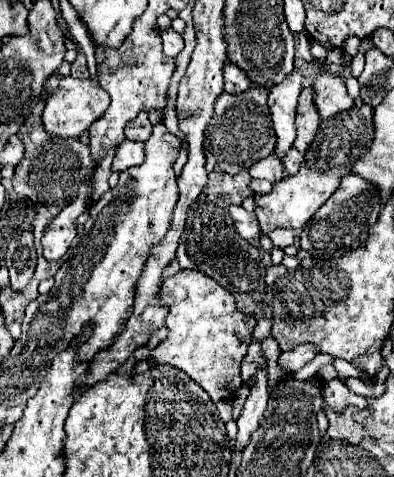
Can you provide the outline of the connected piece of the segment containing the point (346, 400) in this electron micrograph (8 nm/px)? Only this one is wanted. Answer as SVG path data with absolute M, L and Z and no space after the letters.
M338 378L330 380L324 384L322 388L324 392L324 402L334 410L334 412L340 412L344 410L348 404L352 406L358 406L358 408L366 408L366 400L362 396L356 396L352 390L346 388L346 384Z

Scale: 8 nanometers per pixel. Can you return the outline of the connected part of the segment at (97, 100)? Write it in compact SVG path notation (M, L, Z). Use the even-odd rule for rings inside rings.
M66 76L58 88L58 92L54 92L48 102L46 108L42 112L42 122L48 134L52 136L60 136L60 138L80 138L82 132L86 132L92 122L96 122L106 108L110 106L110 98L108 92L94 80L78 80L72 76Z

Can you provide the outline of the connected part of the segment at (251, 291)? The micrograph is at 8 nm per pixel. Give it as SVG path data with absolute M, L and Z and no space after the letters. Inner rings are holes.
M212 170L208 174L208 184L200 192L198 200L190 206L186 218L186 232L182 234L176 258L180 268L200 270L210 278L214 278L220 286L230 290L230 294L236 298L236 306L240 312L260 316L266 296L266 282L264 282L266 268L260 262L262 254L250 242L238 236L236 226L228 214L228 208L232 204L242 204L244 198L254 196L250 180L252 176L248 174L248 170L242 170L238 174Z

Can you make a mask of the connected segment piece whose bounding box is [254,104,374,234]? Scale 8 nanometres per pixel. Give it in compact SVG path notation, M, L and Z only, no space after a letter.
M362 104L360 108L352 106L342 114L320 120L320 128L316 132L316 138L312 140L312 146L306 158L300 164L300 172L296 176L276 182L274 192L254 196L258 204L256 216L262 232L268 234L278 226L302 228L318 212L318 208L336 192L336 188L340 186L340 180L350 174L354 162L370 148L374 140L372 124L374 124L374 108L370 108L368 104Z

